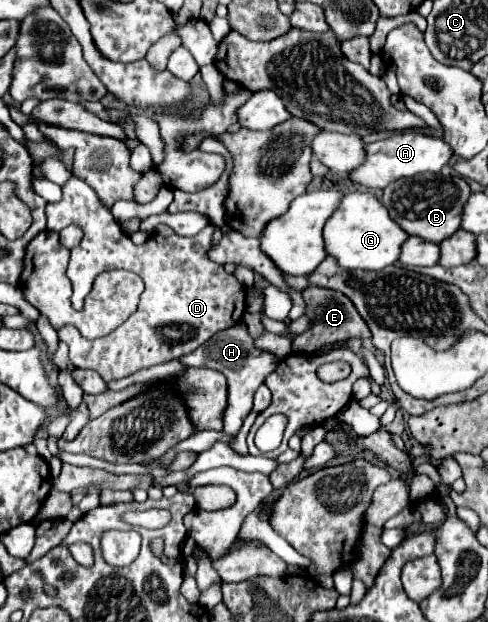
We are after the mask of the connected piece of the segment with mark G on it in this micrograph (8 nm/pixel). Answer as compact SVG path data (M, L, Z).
M348 193L344 195L336 213L328 219L324 239L328 253L334 255L347 271L380 271L398 261L400 247L404 239L408 239L408 233L390 219L386 207L372 193Z

